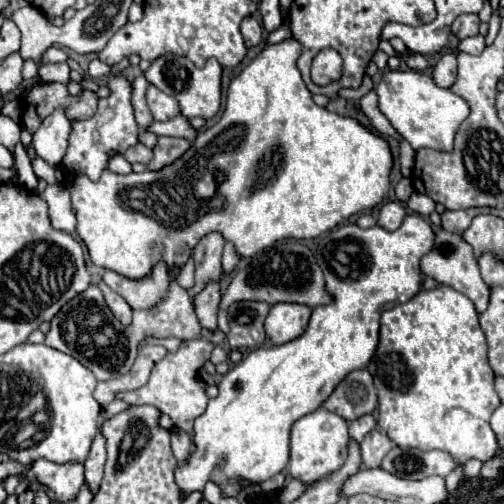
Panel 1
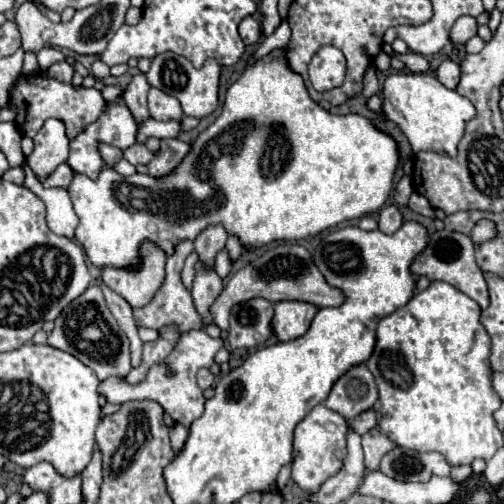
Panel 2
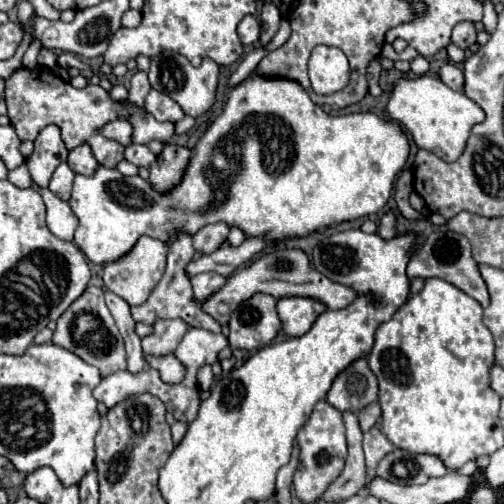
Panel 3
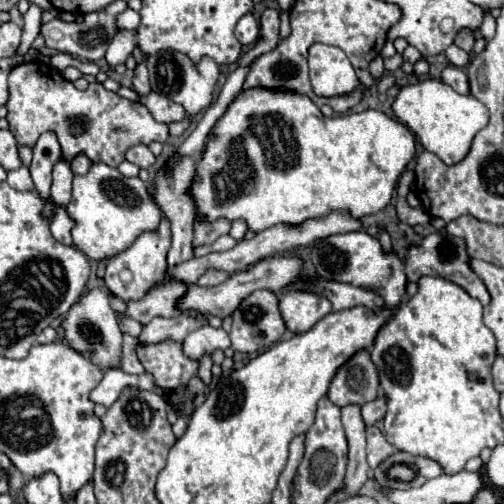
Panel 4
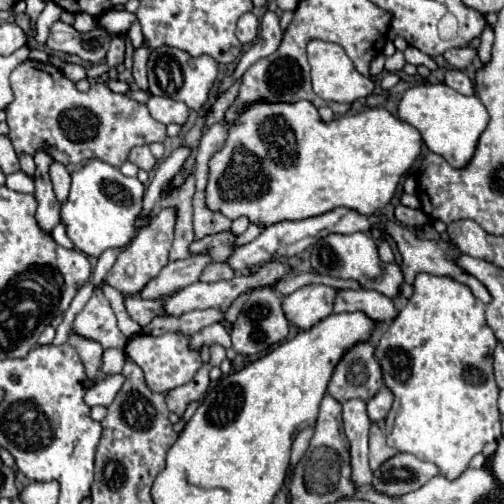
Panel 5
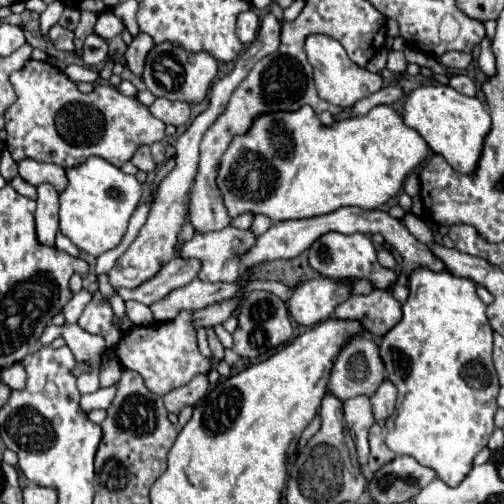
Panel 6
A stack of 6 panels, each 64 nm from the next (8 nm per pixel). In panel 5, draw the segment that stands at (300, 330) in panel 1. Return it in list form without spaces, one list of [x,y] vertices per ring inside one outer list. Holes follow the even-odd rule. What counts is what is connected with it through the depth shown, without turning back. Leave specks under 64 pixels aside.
[[[304,286],[282,298],[282,308],[288,322],[300,330],[312,328],[316,322],[332,314],[336,290],[330,286]]]

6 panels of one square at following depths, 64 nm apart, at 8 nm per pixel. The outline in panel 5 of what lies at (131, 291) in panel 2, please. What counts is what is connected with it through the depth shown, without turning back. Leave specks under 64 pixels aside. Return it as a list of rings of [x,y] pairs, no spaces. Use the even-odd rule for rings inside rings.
[[[164,208],[164,210],[156,210],[152,216],[152,222],[144,228],[140,228],[140,232],[136,234],[136,238],[130,242],[128,248],[124,248],[114,266],[110,268],[106,282],[116,288],[124,298],[126,296],[138,296],[140,290],[160,274],[160,270],[164,268],[164,264],[168,264],[168,250],[172,246],[172,234],[174,234],[174,210]]]

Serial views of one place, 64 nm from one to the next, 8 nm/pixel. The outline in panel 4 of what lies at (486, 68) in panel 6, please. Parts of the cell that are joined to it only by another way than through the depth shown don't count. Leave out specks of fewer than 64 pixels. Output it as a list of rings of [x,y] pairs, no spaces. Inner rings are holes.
[[[486,10],[486,14],[484,14],[484,22],[482,22],[482,26],[480,26],[480,32],[482,32],[482,36],[484,36],[486,40],[492,40],[494,30],[496,30],[496,18],[492,16],[490,10]]]

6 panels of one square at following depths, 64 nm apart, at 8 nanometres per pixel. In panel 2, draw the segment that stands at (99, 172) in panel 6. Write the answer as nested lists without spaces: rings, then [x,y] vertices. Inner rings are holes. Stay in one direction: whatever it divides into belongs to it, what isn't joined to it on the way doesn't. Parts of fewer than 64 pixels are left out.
[[[276,48],[244,70],[228,88],[222,114],[200,132],[186,158],[170,174],[160,178],[134,174],[126,178],[112,168],[102,168],[98,180],[90,180],[84,174],[74,176],[68,192],[80,220],[76,240],[84,246],[92,264],[140,268],[140,248],[146,240],[154,242],[166,256],[172,256],[178,242],[194,240],[198,230],[202,232],[212,224],[222,224],[230,236],[238,236],[244,250],[256,250],[276,240],[316,236],[344,220],[360,218],[384,206],[398,166],[396,142],[364,116],[338,116],[322,110],[308,96],[302,76],[288,68],[286,54],[286,48]]]

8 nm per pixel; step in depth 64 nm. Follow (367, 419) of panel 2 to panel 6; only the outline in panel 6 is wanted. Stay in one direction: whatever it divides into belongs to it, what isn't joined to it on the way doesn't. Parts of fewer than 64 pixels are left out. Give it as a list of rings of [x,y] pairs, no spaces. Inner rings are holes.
[[[388,380],[376,390],[376,394],[370,396],[372,402],[372,414],[376,420],[386,420],[394,412],[394,402],[396,402],[396,388]]]

